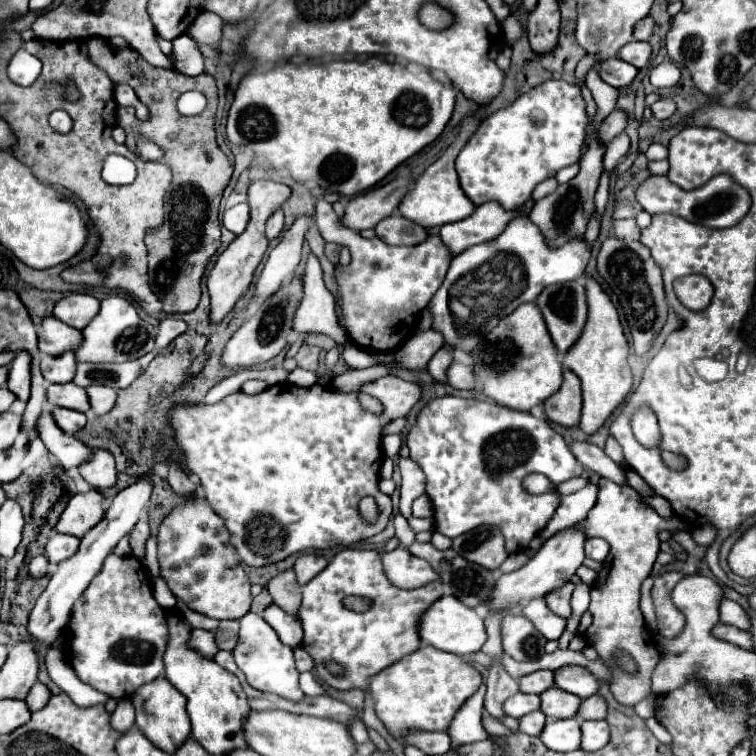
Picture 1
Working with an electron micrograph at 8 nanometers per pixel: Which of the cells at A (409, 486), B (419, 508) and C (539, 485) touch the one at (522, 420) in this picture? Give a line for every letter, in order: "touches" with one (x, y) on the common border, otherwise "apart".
A: touches (421, 470)
B: touches (430, 503)
C: touches (541, 474)

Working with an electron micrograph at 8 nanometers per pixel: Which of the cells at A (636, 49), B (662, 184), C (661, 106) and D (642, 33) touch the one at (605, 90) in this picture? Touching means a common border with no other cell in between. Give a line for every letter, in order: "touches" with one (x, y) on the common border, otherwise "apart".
A: apart
B: apart
C: apart
D: apart

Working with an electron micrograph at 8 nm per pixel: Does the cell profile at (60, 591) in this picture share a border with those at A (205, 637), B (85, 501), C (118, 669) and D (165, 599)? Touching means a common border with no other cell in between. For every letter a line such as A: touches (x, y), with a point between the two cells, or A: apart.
A: apart
B: touches (97, 523)
C: touches (85, 589)
D: apart

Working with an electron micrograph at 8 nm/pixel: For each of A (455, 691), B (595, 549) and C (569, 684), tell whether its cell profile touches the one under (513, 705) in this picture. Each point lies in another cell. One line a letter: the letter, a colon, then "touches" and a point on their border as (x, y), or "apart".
A: apart
B: apart
C: apart

